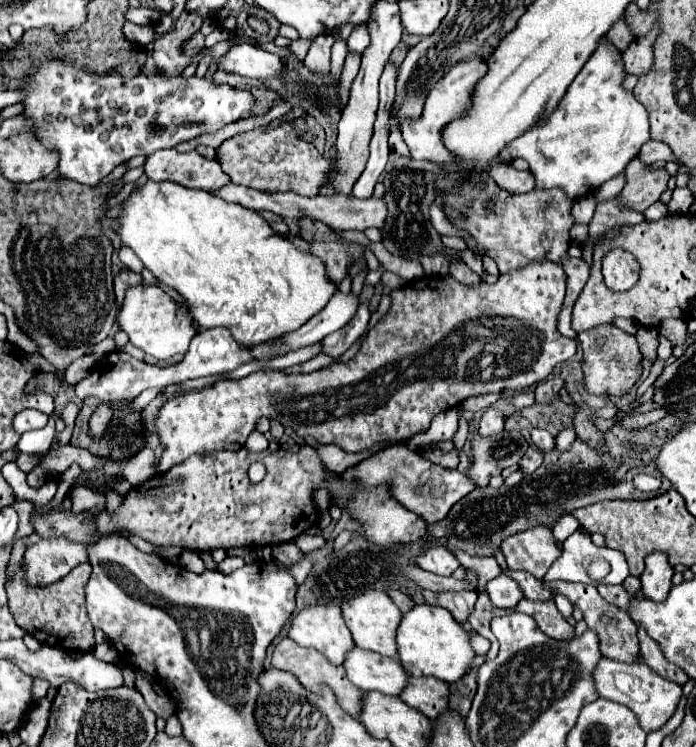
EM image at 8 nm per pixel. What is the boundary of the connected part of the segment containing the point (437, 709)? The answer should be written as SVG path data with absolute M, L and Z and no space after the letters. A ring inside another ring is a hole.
M410 677L410 687L406 687L406 693L402 693L400 699L436 721L448 707L448 695L448 685L434 677Z

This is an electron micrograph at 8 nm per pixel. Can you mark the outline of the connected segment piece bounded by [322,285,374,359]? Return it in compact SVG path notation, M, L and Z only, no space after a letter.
M365 285L360 293L360 303L358 306L358 315L354 315L354 319L342 327L340 331L336 331L334 335L328 335L322 341L322 353L330 355L332 359L340 359L352 345L354 341L366 331L368 319L370 319L370 311L368 311L369 302L374 294L374 286Z

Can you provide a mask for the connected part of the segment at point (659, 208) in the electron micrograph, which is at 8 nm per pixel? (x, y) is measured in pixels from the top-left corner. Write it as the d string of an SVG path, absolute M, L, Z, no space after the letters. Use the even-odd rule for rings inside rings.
M659 200L648 207L648 209L644 211L644 215L647 220L655 221L661 219L662 217L666 217L666 215L668 215L668 209L667 206Z

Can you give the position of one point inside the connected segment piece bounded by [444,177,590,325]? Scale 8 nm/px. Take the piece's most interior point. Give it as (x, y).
(515, 229)

